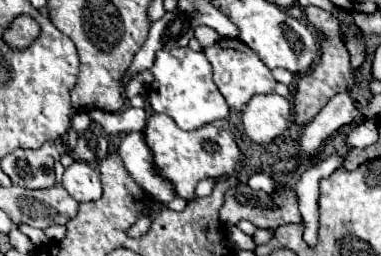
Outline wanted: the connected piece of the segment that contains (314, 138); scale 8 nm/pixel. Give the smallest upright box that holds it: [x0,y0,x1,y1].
[299,89,361,161]

